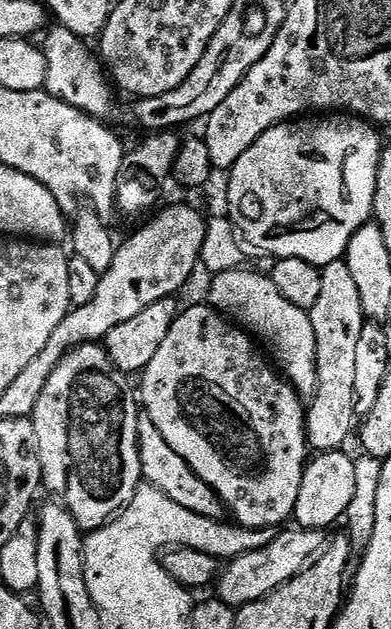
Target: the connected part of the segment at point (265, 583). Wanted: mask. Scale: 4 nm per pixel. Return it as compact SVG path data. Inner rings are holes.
M292 526L289 532L284 531L277 531L273 535L277 536L269 544L264 544L261 548L252 548L249 552L242 553L241 556L233 555L223 565L214 585L214 591L222 602L226 602L226 606L239 610L250 602L258 602L262 598L266 598L266 594L278 590L278 586L290 582L290 578L305 572L309 564L326 547L325 533L319 528Z

